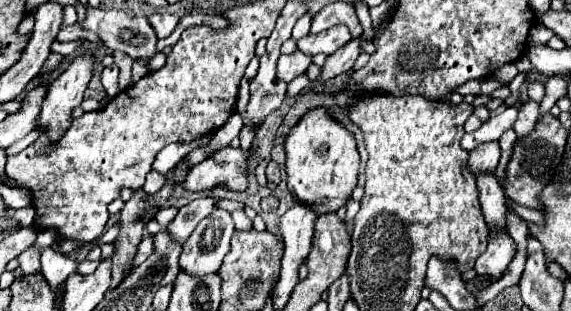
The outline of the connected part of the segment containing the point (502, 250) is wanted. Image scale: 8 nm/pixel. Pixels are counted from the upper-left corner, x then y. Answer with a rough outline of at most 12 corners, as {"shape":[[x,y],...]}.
{"shape":[[505,231],[489,237],[475,263],[479,277],[501,279],[515,255]]}

